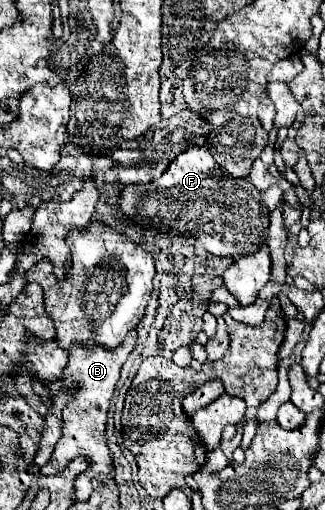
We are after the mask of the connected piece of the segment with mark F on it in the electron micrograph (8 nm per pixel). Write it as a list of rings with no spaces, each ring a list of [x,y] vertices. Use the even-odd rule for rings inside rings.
[[[188,149],[168,165],[168,171],[164,171],[160,179],[138,189],[136,185],[122,187],[118,195],[118,213],[96,213],[94,221],[104,221],[104,225],[110,225],[110,229],[126,233],[126,237],[132,239],[136,245],[148,249],[154,255],[156,263],[172,263],[172,259],[176,259],[176,251],[182,249],[182,243],[196,241],[200,251],[212,253],[216,257],[238,257],[256,253],[256,249],[260,249],[268,237],[270,211],[264,205],[260,191],[252,187],[248,179],[236,179],[236,185],[220,185],[220,181],[212,181],[216,173],[222,171],[208,149]]]

